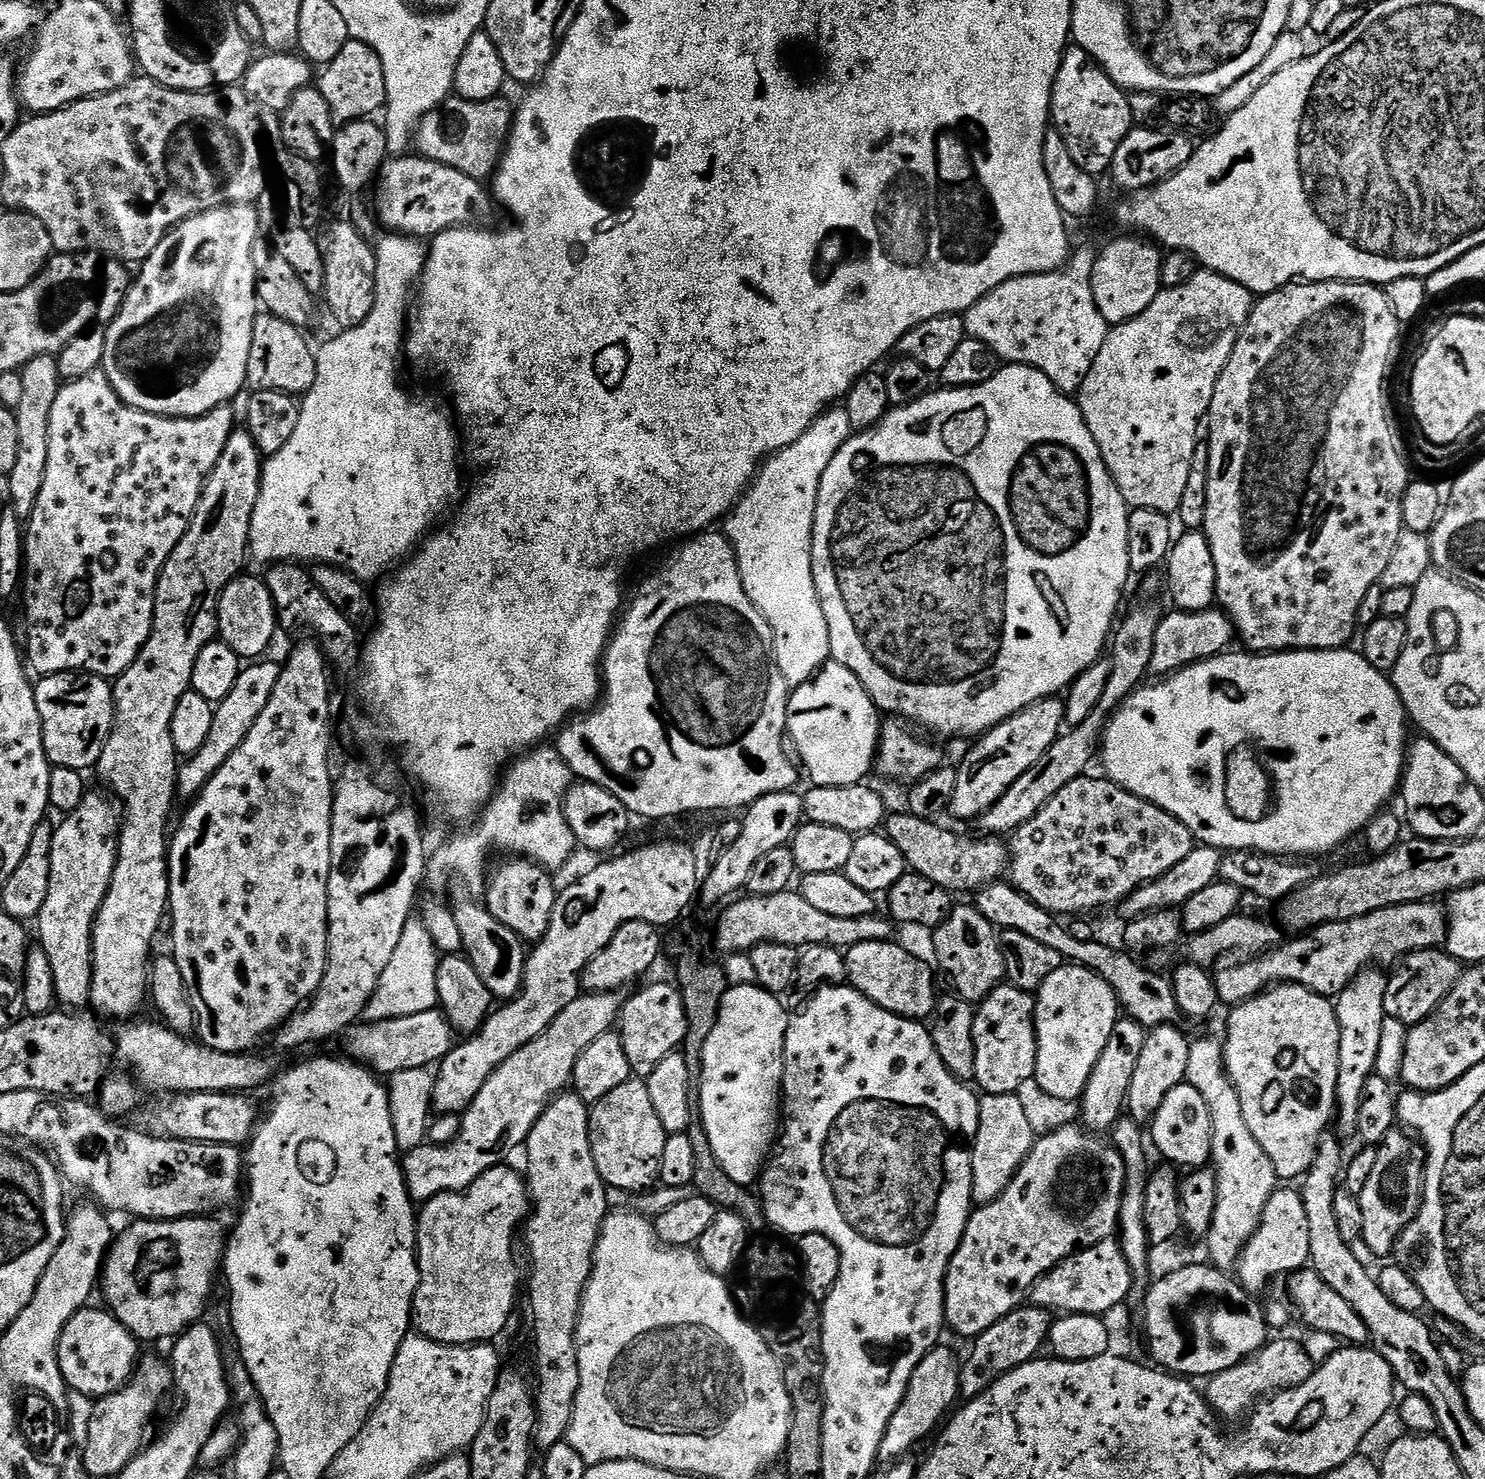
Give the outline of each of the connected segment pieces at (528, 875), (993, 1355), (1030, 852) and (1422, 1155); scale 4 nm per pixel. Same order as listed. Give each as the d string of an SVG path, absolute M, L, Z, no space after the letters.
M512 862L504 864L492 877L487 877L488 900L486 907L498 922L510 926L514 934L518 934L525 942L539 942L550 930L550 918L554 914L554 906L558 895L558 887L552 881L553 873L535 862Z
M1021 1306L1016 1308L1006 1318L998 1318L990 1330L971 1341L972 1349L968 1357L963 1357L960 1365L960 1396L965 1401L981 1396L998 1377L1006 1375L1018 1366L1028 1364L1041 1355L1040 1347L1048 1344L1048 1335L1054 1323L1053 1313L1046 1308Z
M1085 774L1062 786L1030 822L1010 836L1010 883L1042 910L1060 918L1092 914L1095 908L1119 906L1134 890L1162 878L1194 847L1192 832L1174 814L1154 806L1149 800L1130 794L1114 781Z
M1393 1130L1375 1149L1376 1161L1364 1180L1364 1189L1358 1192L1364 1223L1362 1244L1376 1256L1391 1257L1395 1253L1397 1238L1410 1226L1424 1198L1426 1149L1417 1137L1415 1140L1400 1131Z

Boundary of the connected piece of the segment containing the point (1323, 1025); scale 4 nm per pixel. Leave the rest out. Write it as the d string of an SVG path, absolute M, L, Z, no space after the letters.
M1277 984L1248 1000L1245 1004L1235 1005L1228 1016L1228 1040L1223 1041L1224 1067L1228 1070L1228 1076L1232 1084L1238 1090L1238 1098L1242 1102L1242 1118L1246 1118L1246 1126L1250 1126L1250 1134L1258 1138L1258 1146L1266 1150L1270 1162L1274 1166L1277 1177L1284 1182L1299 1181L1310 1170L1310 1166L1316 1157L1316 1151L1320 1145L1321 1138L1329 1131L1336 1114L1336 1087L1338 1086L1338 1018L1333 1001L1326 996L1320 996L1317 992L1311 992L1297 984Z

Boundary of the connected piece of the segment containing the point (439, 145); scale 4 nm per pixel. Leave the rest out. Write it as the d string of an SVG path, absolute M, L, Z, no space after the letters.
M503 95L493 100L449 98L435 112L426 113L414 128L414 148L421 156L462 170L470 178L484 182L500 167L514 123L514 104Z

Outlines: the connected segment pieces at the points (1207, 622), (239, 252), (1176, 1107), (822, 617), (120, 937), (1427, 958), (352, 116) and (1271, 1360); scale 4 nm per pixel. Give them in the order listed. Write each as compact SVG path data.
M1213 606L1201 612L1181 612L1172 610L1172 613L1161 615L1158 634L1154 636L1154 658L1152 659L1151 671L1157 672L1157 677L1167 678L1173 672L1188 667L1189 664L1196 664L1200 660L1208 660L1211 656L1219 656L1233 647L1237 639L1236 628L1228 613L1219 607Z
M228 204L225 208L215 208L214 210L206 210L202 214L197 216L191 216L190 219L182 221L181 224L177 224L172 231L166 234L166 238L162 238L162 242L158 242L158 246L154 246L154 250L151 254L144 259L139 265L138 271L135 273L134 281L131 283L128 297L125 298L124 304L120 307L120 313L110 321L107 325L104 337L106 338L106 354L104 355L104 362L102 365L102 371L106 374L106 378L110 382L110 386L114 386L114 390L122 398L122 402L126 402L130 406L134 406L138 410L143 412L149 412L150 414L158 414L159 416L205 416L210 410L215 408L223 408L229 402L235 400L236 395L245 391L248 382L248 363L250 362L250 342L252 341L252 335L254 334L254 322L258 315L258 297L256 295L256 253L258 251L258 245L256 245L256 239L260 236L260 228L262 232L262 216L255 212L255 207L252 204Z
M1182 1083L1170 1090L1158 1114L1150 1124L1150 1140L1153 1147L1177 1167L1195 1170L1210 1161L1213 1148L1213 1119L1202 1094L1189 1084Z
M833 406L823 412L812 423L810 430L806 430L806 434L798 438L798 442L786 446L781 452L764 461L757 471L756 479L752 481L752 487L745 491L739 504L732 509L726 520L726 535L732 543L732 549L736 551L744 589L750 602L754 602L754 606L758 606L760 613L768 619L768 625L776 635L778 670L782 670L782 678L786 678L789 689L802 686L811 680L828 663L832 655L826 614L822 614L822 602L814 586L812 531L816 525L816 503L822 474L826 474L826 466L834 462L834 454L838 454L838 450L846 446L853 434L854 429L847 407Z
M233 430L226 442L226 450L222 450L222 458L218 458L218 466L214 466L208 483L204 485L202 498L194 510L194 518L190 522L190 526L186 530L182 542L178 542L178 546L174 546L170 558L166 558L164 569L160 571L158 586L156 587L156 601L154 602L154 618L152 619L152 633L150 634L150 638L146 642L146 646L142 646L142 650L135 662L121 676L115 677L114 680L116 718L112 721L112 733L102 750L100 761L96 763L95 771L97 773L100 772L101 778L112 787L113 793L111 792L111 795L122 805L123 816L122 827L120 829L120 849L116 855L114 874L112 875L110 886L106 890L106 898L98 910L96 921L92 927L92 998L90 1004L101 1017L113 1016L116 1022L124 1022L129 1018L135 1017L137 1015L135 1012L143 1004L146 1004L150 996L150 961L154 956L154 951L152 952L152 939L159 934L160 923L163 920L165 923L168 910L168 845L170 843L170 824L168 828L168 819L172 816L172 803L178 800L178 785L176 783L178 757L176 755L176 747L174 746L174 738L170 738L170 718L174 718L174 710L178 706L178 698L182 698L182 694L189 692L192 687L194 662L198 658L202 646L206 646L217 635L216 611L220 605L222 590L226 590L226 586L230 581L236 579L237 576L245 571L244 560L246 564L246 561L249 559L248 539L250 538L250 526L252 525L254 506L258 502L258 494L260 493L261 471L262 453L258 450L258 446L254 442L252 435L246 430Z
M1427 948L1421 952L1412 952L1404 957L1396 970L1396 973L1388 976L1384 1015L1398 1018L1398 1022L1406 1026L1422 1023L1447 998L1450 990L1454 990L1454 986L1462 975L1460 961L1453 958L1448 951L1440 948Z
M350 38L338 57L334 58L323 72L321 78L319 75L316 87L330 104L332 121L338 128L373 117L374 113L387 105L385 70L382 68L381 58L368 43Z
M1299 1339L1275 1340L1265 1344L1249 1360L1243 1360L1230 1370L1222 1370L1207 1381L1206 1399L1217 1416L1225 1421L1236 1419L1239 1421L1251 1413L1261 1398L1267 1398L1273 1392L1283 1392L1286 1388L1296 1388L1316 1371L1318 1365L1312 1361L1310 1354L1306 1354Z

